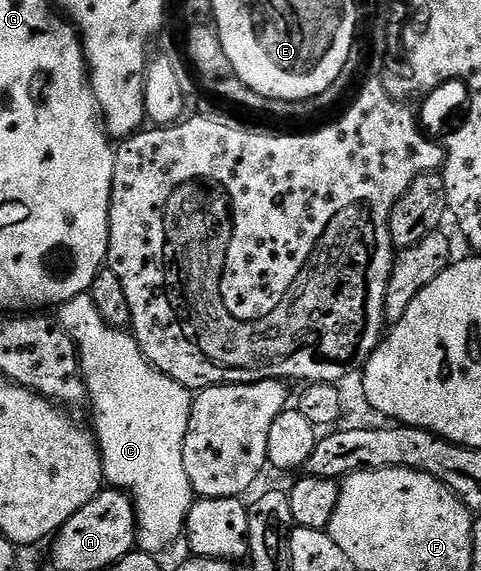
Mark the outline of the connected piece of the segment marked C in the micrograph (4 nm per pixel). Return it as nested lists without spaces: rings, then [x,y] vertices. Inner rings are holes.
[[[88,293],[66,302],[60,307],[59,314],[61,327],[73,337],[77,346],[81,374],[85,377],[85,392],[88,401],[93,401],[91,426],[101,448],[106,483],[124,490],[133,500],[133,511],[137,513],[137,546],[146,554],[160,555],[160,550],[168,551],[182,537],[185,517],[195,501],[183,468],[183,436],[187,436],[187,420],[191,416],[194,395],[183,384],[156,370],[143,356],[132,333],[108,326]]]

